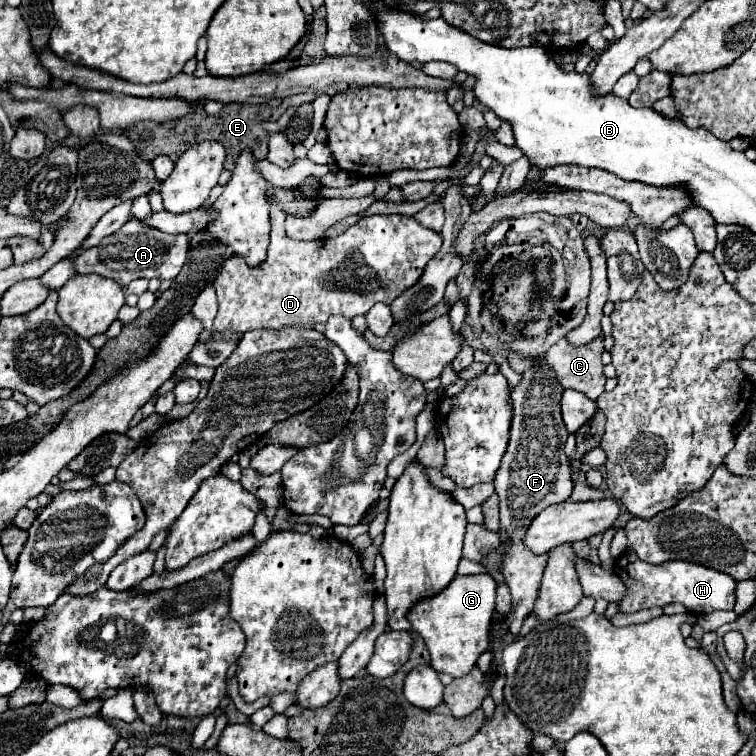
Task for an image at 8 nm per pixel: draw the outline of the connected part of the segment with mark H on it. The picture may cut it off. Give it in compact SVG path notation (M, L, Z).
M626 550L616 560L616 574L628 586L628 596L618 604L620 612L638 612L642 608L666 606L672 602L684 604L692 614L710 614L714 610L732 610L734 608L734 588L736 580L718 570L692 564L692 562L664 562L660 566L642 562L634 552Z

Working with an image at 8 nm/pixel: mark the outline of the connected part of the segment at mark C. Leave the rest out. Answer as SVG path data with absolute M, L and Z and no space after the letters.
M566 338L556 342L546 352L546 364L556 372L564 388L578 390L596 400L604 392L606 378L602 374L600 354L604 352L604 338L596 338L584 346L572 346Z

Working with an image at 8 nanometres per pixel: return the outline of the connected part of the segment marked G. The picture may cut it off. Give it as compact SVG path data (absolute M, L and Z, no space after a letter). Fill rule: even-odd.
M456 574L452 584L448 584L444 592L438 592L432 598L426 596L410 608L408 622L412 624L412 632L424 638L432 656L432 666L438 672L460 678L476 664L478 656L488 648L488 630L494 614L494 598L496 582L490 574Z

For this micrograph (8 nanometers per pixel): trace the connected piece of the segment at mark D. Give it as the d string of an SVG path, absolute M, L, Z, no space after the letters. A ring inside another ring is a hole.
M400 214L366 216L336 238L314 242L288 238L280 226L274 226L268 256L264 264L260 264L260 268L252 268L242 256L230 256L218 272L218 278L214 282L218 294L216 330L220 334L234 330L234 334L244 336L250 330L280 332L286 328L314 328L316 324L326 324L328 316L344 316L352 320L358 314L366 314L376 302L390 304L398 294L410 288L420 278L424 266L440 250L440 246L442 236L438 232L428 230L414 222L414 218ZM342 262L344 278L338 276Z

